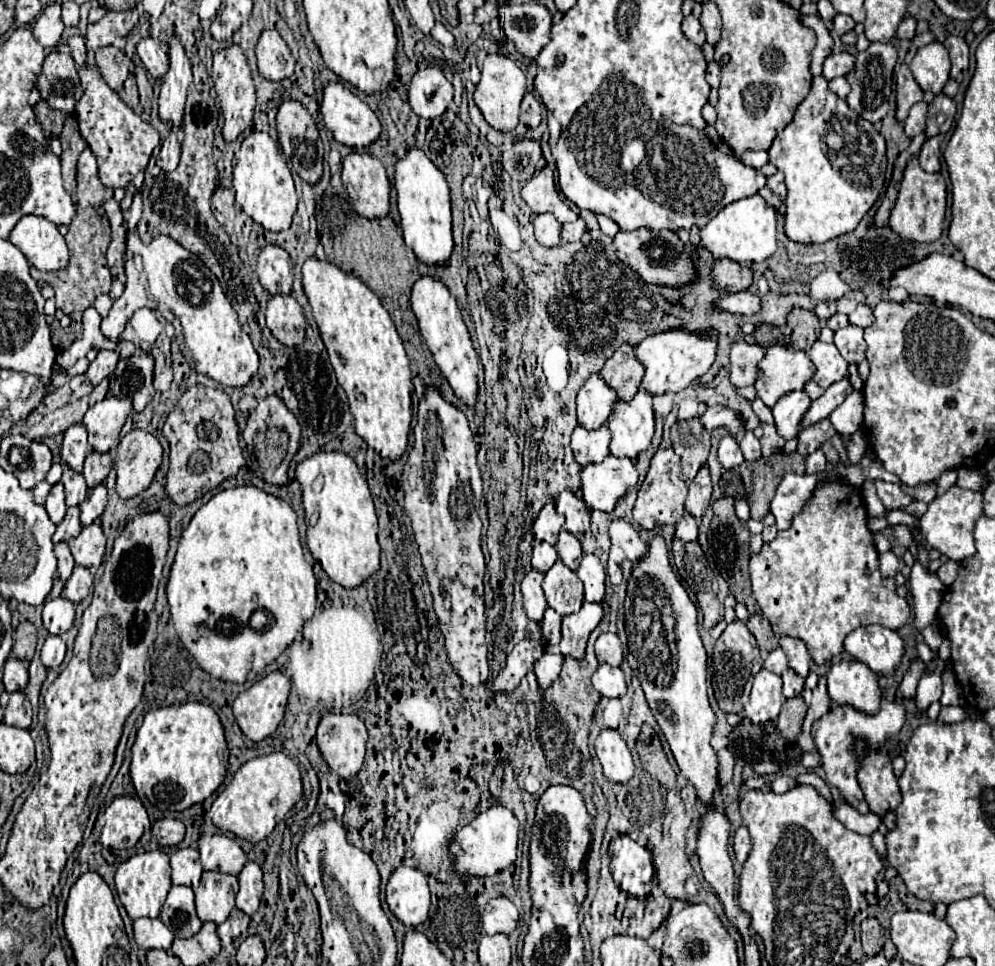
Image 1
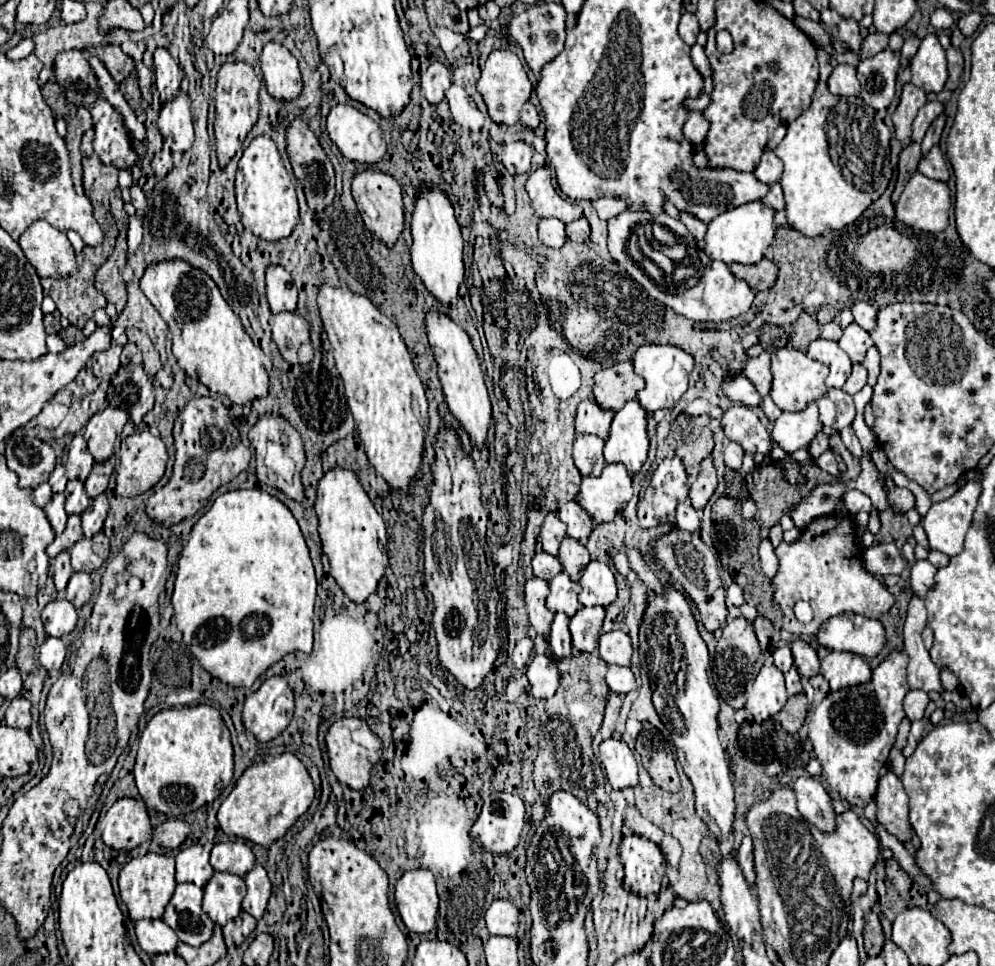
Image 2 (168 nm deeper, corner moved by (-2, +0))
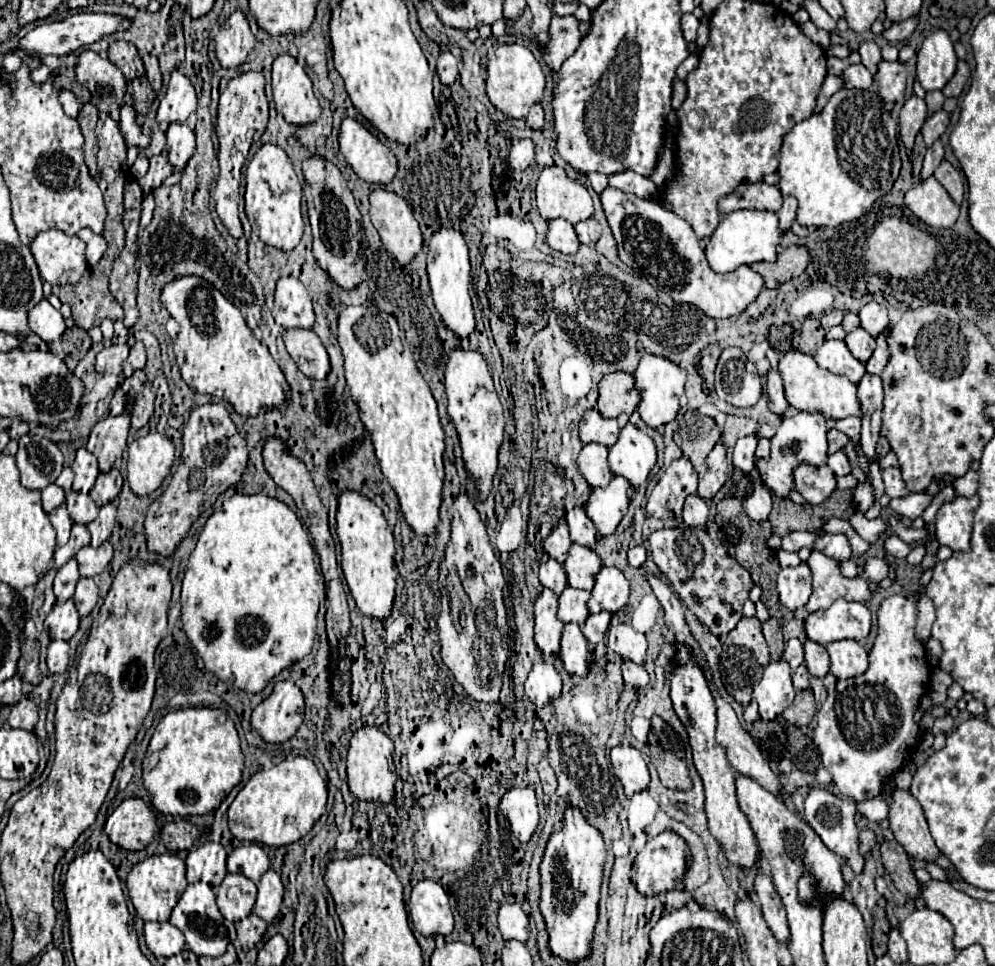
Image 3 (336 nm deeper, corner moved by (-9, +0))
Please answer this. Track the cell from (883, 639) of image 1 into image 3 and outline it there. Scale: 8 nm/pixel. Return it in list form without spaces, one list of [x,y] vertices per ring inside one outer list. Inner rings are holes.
[[[835,600],[831,608],[811,612],[805,618],[805,634],[817,644],[829,644],[835,640],[861,640],[871,630],[871,614],[865,604]]]

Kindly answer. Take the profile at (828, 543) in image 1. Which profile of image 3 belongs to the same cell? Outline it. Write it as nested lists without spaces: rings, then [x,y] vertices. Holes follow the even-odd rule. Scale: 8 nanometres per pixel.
[[[813,550],[807,564],[813,574],[813,594],[805,606],[807,612],[815,612],[821,608],[825,610],[837,598],[857,600],[857,602],[871,600],[871,590],[869,590],[867,580],[863,580],[863,578],[849,580],[849,578],[841,576],[837,560],[827,558],[825,554]]]

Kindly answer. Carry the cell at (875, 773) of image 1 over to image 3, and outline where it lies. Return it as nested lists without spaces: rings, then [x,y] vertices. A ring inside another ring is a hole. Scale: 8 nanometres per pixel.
[[[905,790],[893,792],[893,804],[889,808],[889,822],[895,840],[905,848],[905,852],[915,860],[935,862],[939,858],[939,848],[927,828],[921,804]]]

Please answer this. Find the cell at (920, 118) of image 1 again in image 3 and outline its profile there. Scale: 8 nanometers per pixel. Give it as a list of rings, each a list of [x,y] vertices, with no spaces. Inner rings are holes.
[[[939,110],[931,118],[927,118],[925,124],[923,124],[923,128],[921,128],[925,144],[931,146],[947,130],[947,126],[949,126],[949,114],[945,110]]]

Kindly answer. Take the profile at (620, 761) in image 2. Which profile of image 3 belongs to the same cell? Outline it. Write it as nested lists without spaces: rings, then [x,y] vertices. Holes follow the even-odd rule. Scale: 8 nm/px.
[[[615,746],[611,750],[611,766],[625,788],[625,796],[633,796],[649,786],[649,768],[641,752],[633,746]]]

